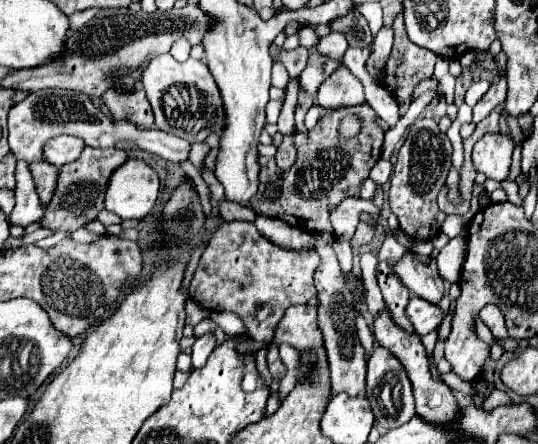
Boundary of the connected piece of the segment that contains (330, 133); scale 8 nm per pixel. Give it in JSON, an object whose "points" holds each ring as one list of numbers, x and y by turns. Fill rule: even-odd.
{"points":[[367,105,345,107,331,111,323,115,317,125,309,131,307,137,297,135,297,161,289,171,273,169,273,159,259,157,261,163,261,189,255,197,255,203,251,205,253,211,263,213,267,217,281,219,293,227,305,229,309,233,321,233,321,231,333,231,329,223,329,209,335,207,345,197,359,197,359,185,361,179,365,179,371,171,371,167,381,157,381,143,383,143,383,127,377,123,377,113],[347,113,361,113,365,119,363,131,351,139,351,141,339,141,337,137,337,125],[267,185,281,185,281,195,277,199,267,199,265,191]]}

